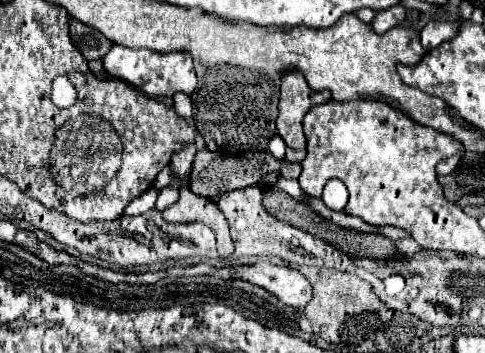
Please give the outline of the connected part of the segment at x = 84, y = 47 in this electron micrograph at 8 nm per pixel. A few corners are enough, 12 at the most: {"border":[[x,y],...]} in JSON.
{"border":[[70,24],[74,44],[86,60],[104,58],[114,46],[104,34],[84,24],[76,34]]}

